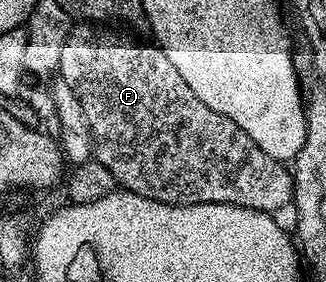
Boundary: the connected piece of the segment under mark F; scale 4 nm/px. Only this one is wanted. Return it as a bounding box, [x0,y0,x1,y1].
[58,22,295,214]

